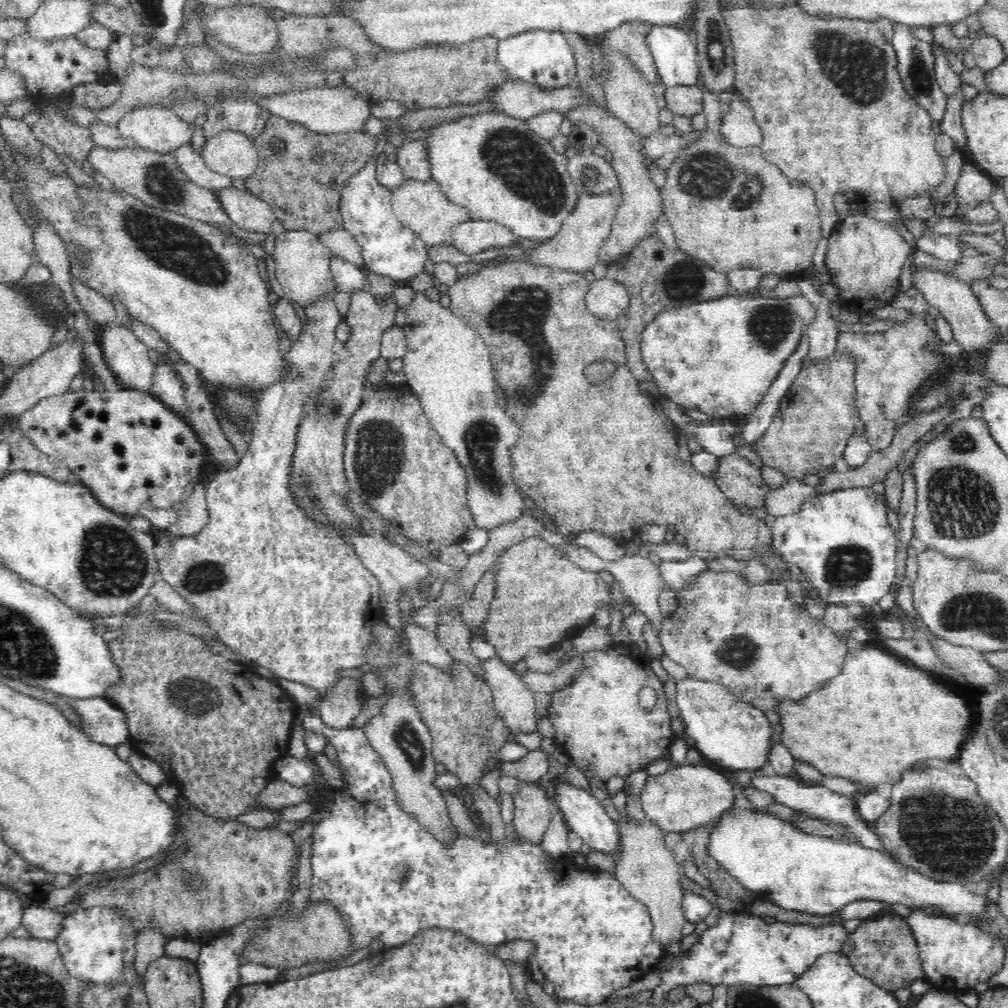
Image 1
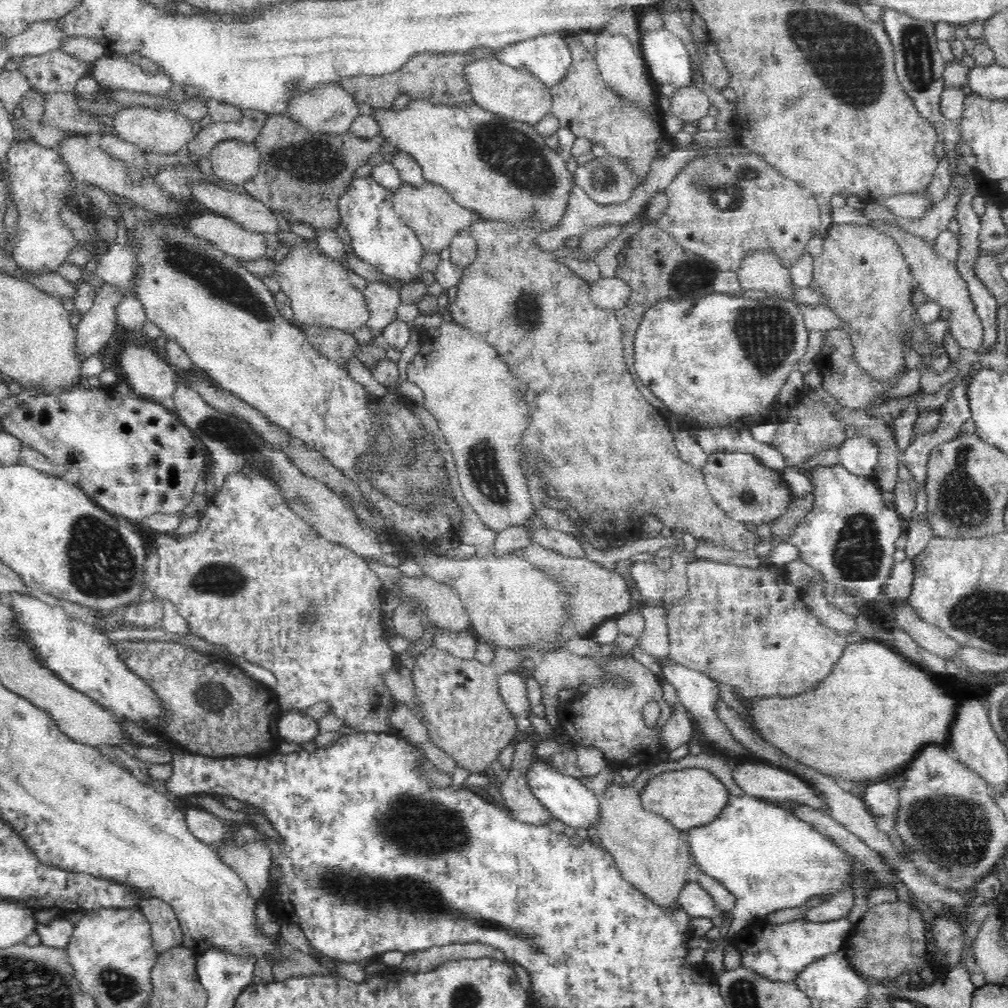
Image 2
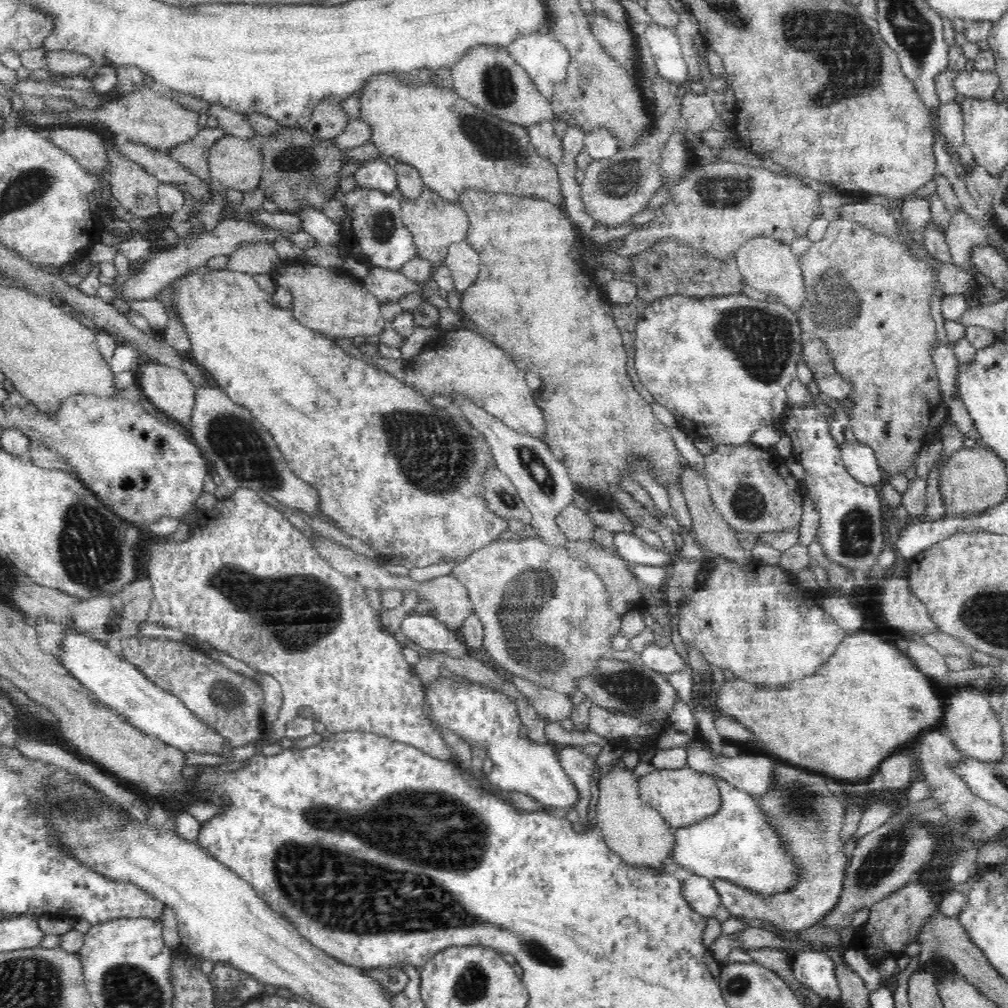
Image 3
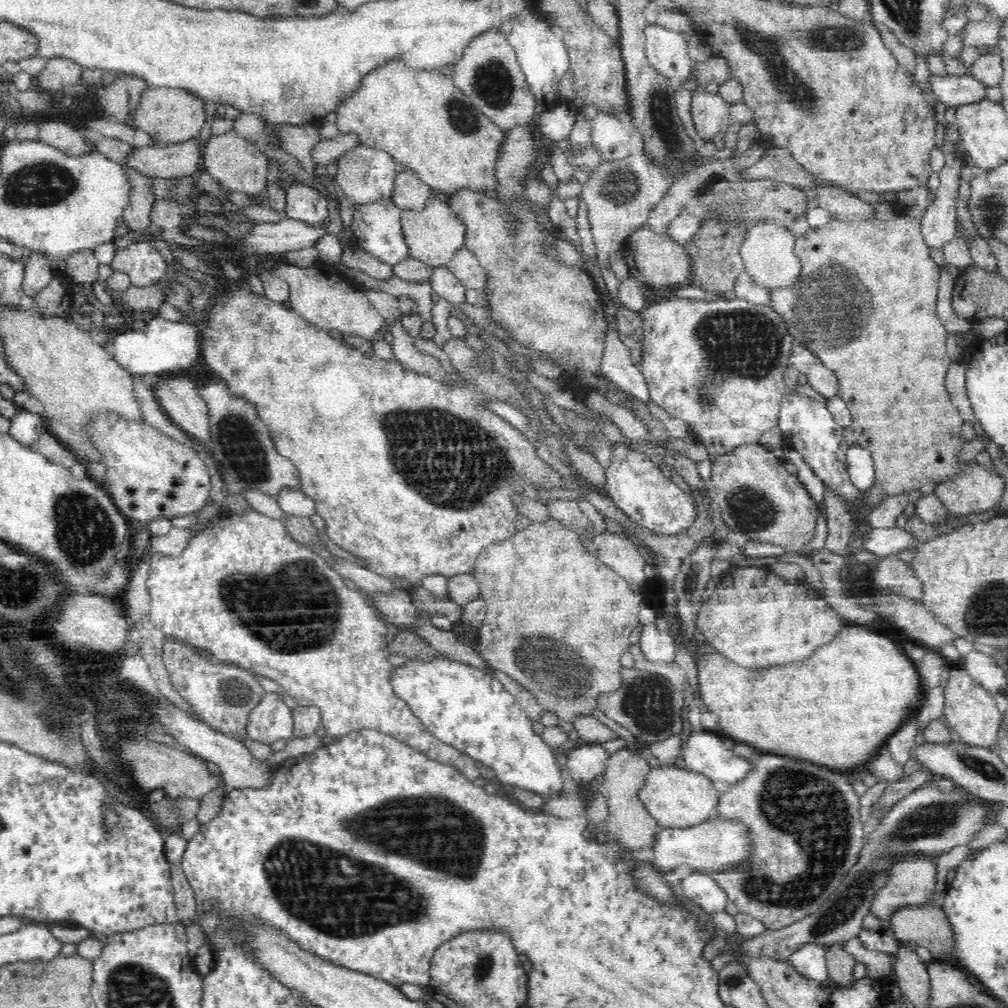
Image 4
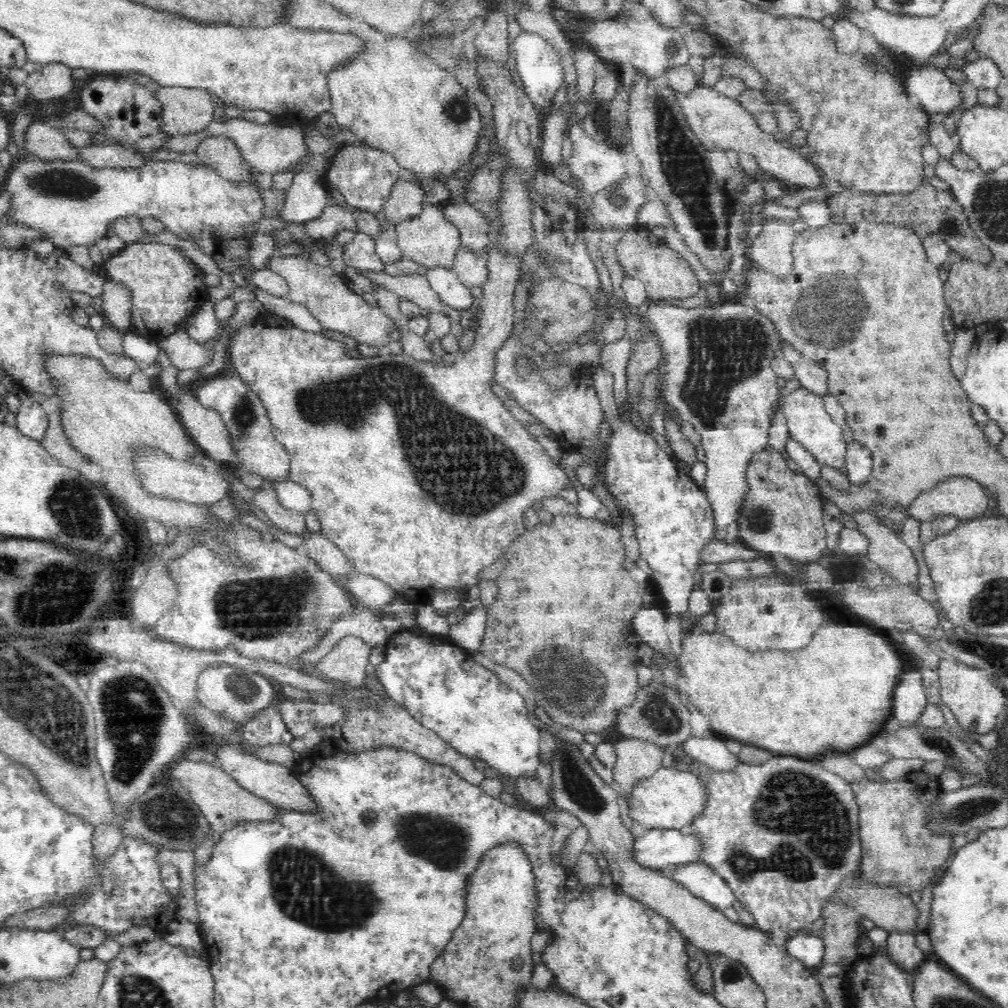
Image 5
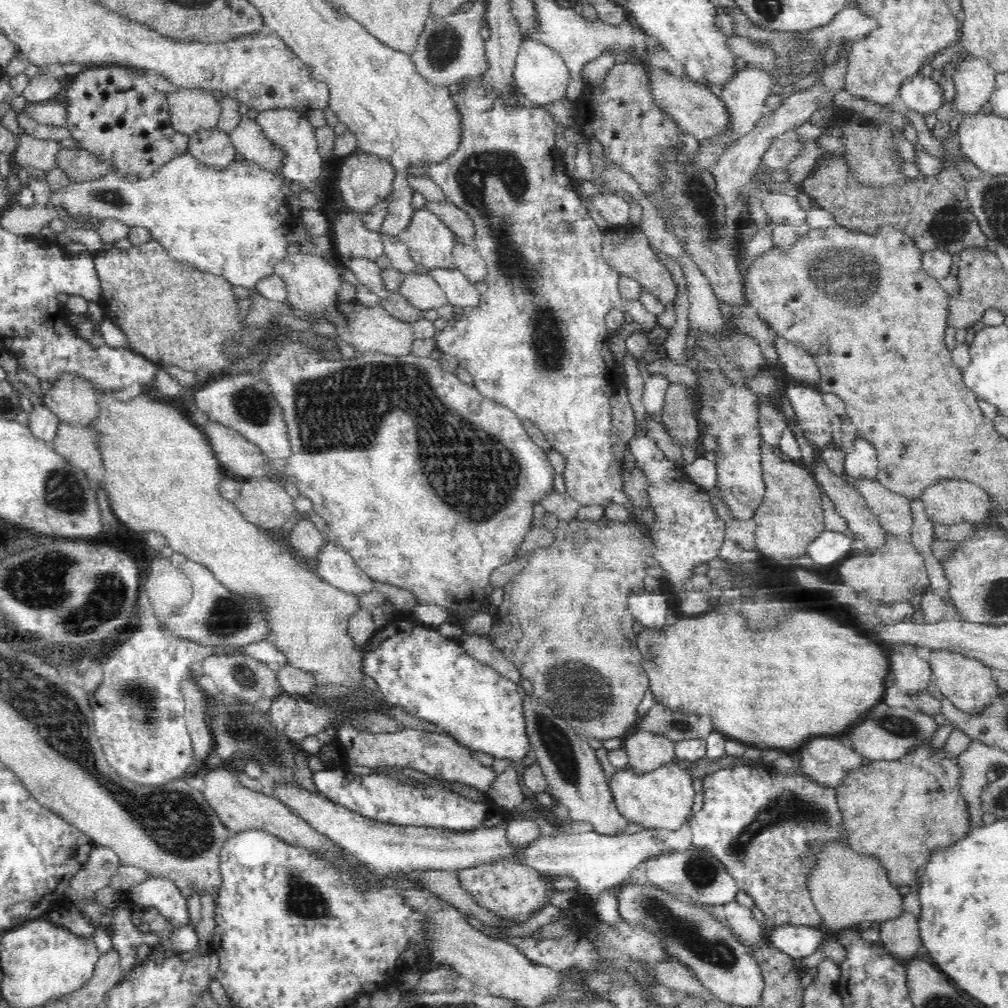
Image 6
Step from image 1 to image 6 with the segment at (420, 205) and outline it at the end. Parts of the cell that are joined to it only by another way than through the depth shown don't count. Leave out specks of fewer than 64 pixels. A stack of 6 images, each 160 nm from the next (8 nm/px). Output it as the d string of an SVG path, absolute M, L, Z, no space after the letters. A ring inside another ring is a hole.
M414 211L410 224L397 238L409 248L411 257L423 271L457 268L453 257L455 235L432 212Z

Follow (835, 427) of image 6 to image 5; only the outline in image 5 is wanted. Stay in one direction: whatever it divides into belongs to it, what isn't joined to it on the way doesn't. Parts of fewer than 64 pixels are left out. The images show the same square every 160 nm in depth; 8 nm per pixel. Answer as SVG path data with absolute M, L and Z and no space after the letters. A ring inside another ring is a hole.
M800 386L783 398L781 409L787 418L790 430L789 438L800 442L802 447L806 448L821 466L828 465L836 469L845 469L848 444L844 440L841 425L836 424L824 408L821 395L814 394Z

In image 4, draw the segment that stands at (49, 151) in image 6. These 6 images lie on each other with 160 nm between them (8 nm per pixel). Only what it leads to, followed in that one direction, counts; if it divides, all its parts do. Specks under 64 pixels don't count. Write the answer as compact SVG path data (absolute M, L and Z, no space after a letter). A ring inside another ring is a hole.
M42 122L38 124L38 128L40 134L38 133L36 141L48 143L64 154L86 154L92 150L84 142L84 138L64 122Z

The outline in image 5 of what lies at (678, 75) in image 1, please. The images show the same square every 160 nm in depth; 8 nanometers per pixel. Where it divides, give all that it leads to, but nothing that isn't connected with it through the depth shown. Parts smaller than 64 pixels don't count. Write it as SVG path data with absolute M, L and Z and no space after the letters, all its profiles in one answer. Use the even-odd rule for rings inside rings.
M552 3L548 8L557 26L564 32L565 38L575 47L586 46L600 61L622 66L631 64L636 70L644 73L649 79L654 79L667 72L670 66L686 64L691 57L683 35L676 30L661 26L656 20L628 20L625 16L616 19L606 19L600 16L590 16L580 12L572 12Z

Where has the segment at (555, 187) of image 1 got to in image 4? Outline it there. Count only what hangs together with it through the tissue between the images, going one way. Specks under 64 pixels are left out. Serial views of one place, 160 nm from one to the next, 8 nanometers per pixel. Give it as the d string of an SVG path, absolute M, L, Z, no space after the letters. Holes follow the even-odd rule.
M395 57L384 65L376 66L360 83L359 90L336 107L339 134L356 133L358 144L389 152L394 162L416 172L432 191L452 195L464 188L496 190L496 154L499 154L506 135L456 87L452 74L442 73L440 69L412 69L403 62L403 58Z

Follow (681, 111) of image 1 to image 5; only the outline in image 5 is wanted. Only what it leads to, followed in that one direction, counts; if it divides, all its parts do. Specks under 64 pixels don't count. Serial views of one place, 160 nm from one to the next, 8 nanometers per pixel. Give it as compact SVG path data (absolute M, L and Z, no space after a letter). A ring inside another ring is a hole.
M701 85L689 94L674 92L677 94L677 102L684 111L688 126L707 151L734 150L737 153L753 154L761 170L766 172L767 177L777 181L785 180L797 188L805 186L805 188L818 188L820 190L818 187L820 178L815 165L806 161L798 151L794 152L794 150L782 146L772 134L763 132L756 124L755 116L744 109L739 102L717 94L713 88L706 88Z

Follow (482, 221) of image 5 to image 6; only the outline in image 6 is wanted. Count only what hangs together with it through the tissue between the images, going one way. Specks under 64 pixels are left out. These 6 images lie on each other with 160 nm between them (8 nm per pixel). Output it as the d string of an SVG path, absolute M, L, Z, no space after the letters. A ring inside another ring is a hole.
M446 199L441 202L426 200L424 209L432 212L449 230L452 230L456 241L473 244L475 236L474 223L472 223L472 219L462 209L454 206Z

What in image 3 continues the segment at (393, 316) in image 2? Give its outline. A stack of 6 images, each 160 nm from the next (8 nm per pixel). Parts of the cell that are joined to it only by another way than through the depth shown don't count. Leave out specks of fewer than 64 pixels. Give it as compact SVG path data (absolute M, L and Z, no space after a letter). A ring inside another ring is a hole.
M368 264L368 273L362 284L379 300L379 302L398 302L400 296L418 292L424 302L428 303L428 295L420 283L410 280L400 271L388 270L380 266Z

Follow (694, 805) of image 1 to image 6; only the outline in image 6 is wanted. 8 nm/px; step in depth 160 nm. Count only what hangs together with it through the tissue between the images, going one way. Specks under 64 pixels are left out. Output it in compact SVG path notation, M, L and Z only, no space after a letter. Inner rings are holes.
M677 762L652 770L652 772L634 772L629 766L617 771L608 779L608 787L612 791L614 802L618 812L628 822L641 824L645 829L664 828L666 830L678 830L689 819L692 804L694 802L694 784L687 769L682 769Z

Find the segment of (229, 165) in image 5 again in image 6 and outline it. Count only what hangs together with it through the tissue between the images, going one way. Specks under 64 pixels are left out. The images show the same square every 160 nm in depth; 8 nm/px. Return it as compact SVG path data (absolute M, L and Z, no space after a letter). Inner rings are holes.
M218 127L189 135L188 153L204 165L223 169L235 160L236 152L229 134Z

